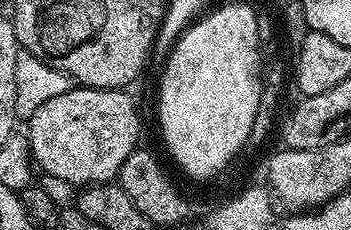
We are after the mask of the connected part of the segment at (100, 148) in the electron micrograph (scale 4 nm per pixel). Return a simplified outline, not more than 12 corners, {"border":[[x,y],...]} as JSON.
{"border":[[74,87],[27,119],[36,168],[112,182],[141,137],[120,89]]}

